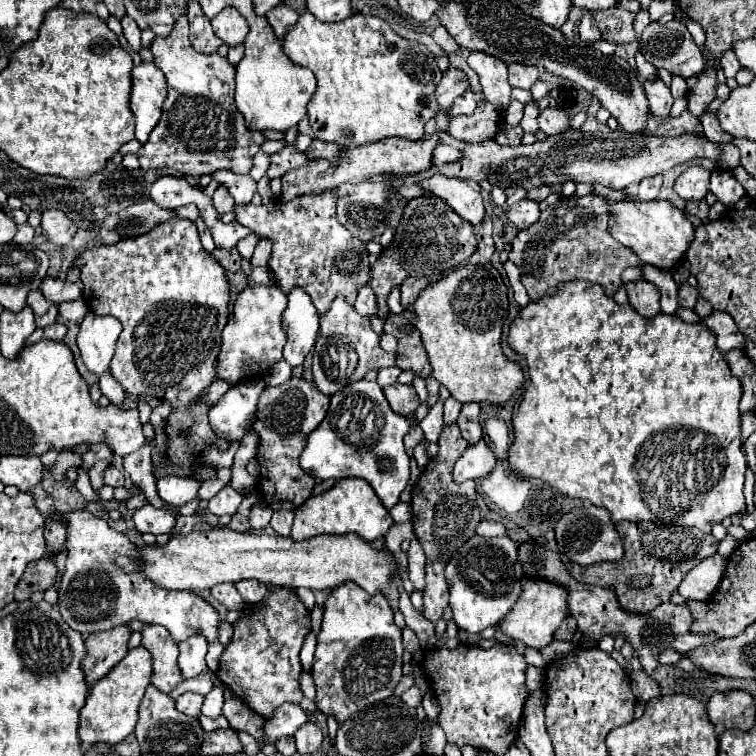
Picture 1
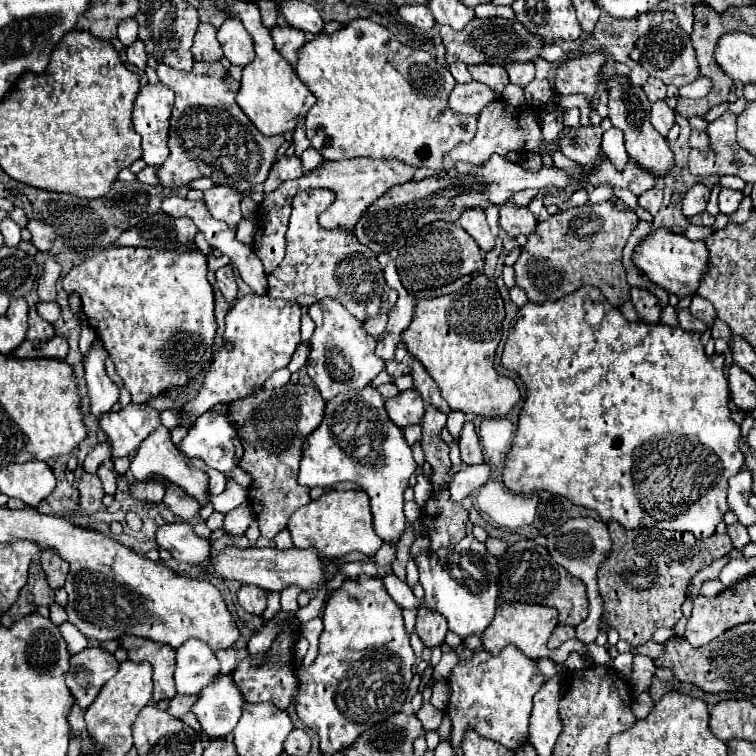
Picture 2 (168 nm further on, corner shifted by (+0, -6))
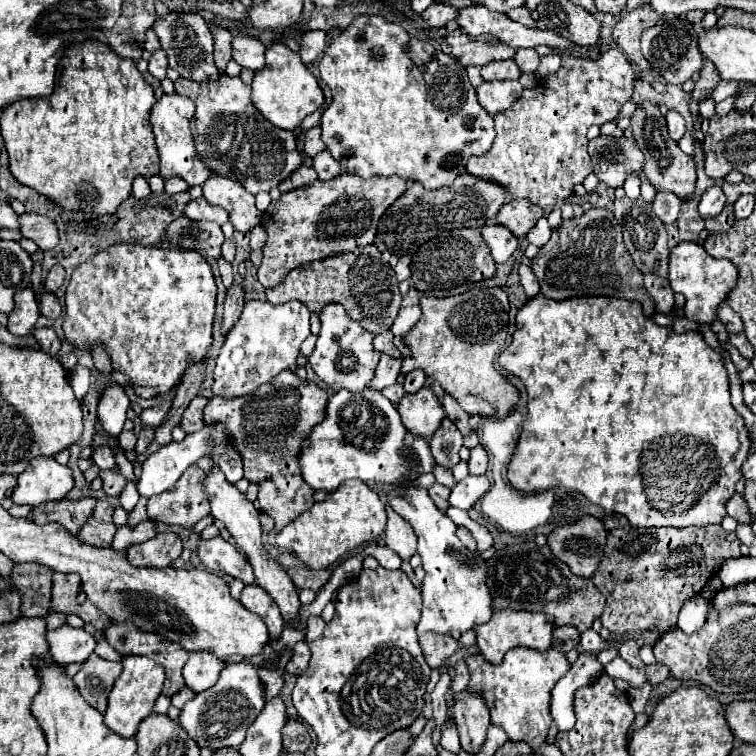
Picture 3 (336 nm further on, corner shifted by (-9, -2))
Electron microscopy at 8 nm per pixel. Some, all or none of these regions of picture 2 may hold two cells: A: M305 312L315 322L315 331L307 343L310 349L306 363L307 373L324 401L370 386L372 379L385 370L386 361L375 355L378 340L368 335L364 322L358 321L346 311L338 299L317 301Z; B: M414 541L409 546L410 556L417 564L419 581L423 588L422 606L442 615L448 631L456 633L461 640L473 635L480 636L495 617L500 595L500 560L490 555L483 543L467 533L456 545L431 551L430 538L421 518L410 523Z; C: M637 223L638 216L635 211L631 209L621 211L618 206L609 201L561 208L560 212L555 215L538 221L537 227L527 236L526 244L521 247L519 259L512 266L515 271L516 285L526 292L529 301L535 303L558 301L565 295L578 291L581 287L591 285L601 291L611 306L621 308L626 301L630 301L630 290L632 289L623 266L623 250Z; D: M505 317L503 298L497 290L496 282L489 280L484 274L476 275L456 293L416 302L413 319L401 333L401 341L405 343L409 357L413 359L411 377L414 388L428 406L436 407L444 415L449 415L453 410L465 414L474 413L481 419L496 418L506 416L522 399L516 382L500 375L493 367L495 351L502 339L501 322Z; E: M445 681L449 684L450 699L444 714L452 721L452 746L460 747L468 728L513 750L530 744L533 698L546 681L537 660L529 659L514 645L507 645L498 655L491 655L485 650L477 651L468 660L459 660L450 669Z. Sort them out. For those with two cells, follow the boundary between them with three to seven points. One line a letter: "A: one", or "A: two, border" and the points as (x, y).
A: one
B: one
C: one
D: two, border (413, 360), (415, 359), (432, 378), (437, 385), (441, 397), (452, 409)
E: one

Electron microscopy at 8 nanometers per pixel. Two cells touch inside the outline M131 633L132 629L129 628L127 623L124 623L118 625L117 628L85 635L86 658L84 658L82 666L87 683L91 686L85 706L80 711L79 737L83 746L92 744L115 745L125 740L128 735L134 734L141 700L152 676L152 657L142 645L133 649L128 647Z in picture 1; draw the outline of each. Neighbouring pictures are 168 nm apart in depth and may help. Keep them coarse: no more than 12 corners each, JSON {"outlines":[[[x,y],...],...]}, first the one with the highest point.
{"outlines":[[[132,629],[85,635],[82,666],[88,684],[127,656]],[[142,645],[95,681],[80,711],[83,746],[134,734],[152,676]]]}

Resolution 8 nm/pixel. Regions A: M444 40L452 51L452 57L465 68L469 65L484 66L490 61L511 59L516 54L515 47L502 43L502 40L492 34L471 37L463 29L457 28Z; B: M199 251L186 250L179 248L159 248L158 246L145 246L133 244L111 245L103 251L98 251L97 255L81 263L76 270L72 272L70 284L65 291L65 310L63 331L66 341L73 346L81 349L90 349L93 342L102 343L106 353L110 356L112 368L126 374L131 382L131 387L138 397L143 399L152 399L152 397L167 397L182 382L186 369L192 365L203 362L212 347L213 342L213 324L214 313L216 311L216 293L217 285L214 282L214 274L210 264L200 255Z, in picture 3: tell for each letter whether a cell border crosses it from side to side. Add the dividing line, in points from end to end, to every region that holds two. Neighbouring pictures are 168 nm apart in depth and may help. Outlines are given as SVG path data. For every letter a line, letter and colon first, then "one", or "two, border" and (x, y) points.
A: one
B: one

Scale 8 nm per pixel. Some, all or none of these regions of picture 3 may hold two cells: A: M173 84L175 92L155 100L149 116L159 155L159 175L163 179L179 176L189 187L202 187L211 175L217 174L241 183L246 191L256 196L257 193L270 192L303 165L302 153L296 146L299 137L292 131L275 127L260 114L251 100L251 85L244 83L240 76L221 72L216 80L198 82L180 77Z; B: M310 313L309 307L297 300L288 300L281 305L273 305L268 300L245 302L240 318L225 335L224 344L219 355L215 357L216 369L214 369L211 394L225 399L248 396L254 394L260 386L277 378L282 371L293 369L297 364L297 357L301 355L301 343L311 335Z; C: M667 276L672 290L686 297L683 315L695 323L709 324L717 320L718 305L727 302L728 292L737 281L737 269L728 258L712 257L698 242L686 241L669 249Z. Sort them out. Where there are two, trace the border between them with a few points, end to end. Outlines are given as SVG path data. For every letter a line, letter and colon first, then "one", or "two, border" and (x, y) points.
A: two, border (174, 92), (184, 94), (194, 103), (194, 111), (188, 126), (197, 155), (212, 174)
B: one
C: one

